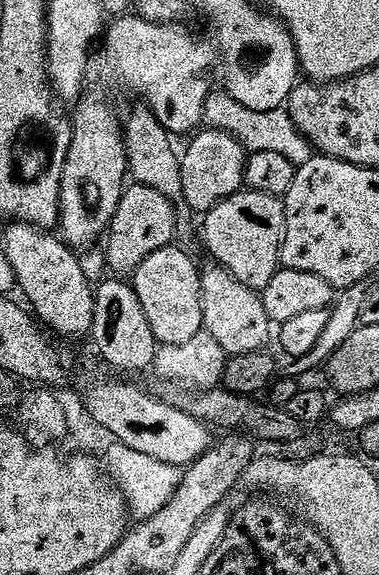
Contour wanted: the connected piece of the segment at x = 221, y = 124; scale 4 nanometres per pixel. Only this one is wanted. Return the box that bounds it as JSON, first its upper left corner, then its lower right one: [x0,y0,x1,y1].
[201,91,313,168]

